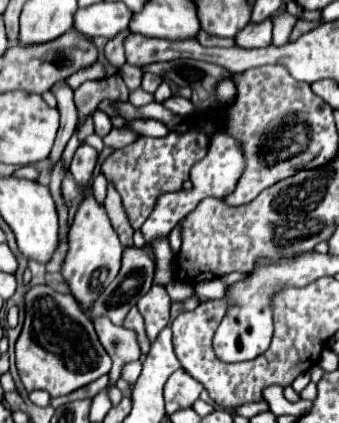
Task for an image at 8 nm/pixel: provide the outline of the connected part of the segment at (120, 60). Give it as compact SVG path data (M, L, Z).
M129 30L121 32L115 38L109 40L105 45L105 60L115 66L115 68L121 68L125 64L125 50L123 46L123 40L130 33Z

